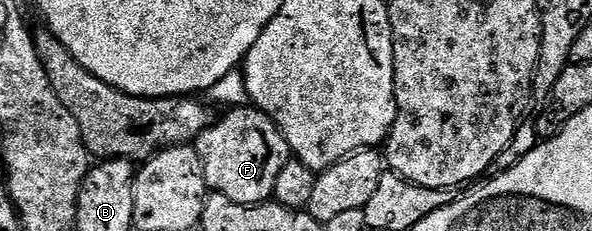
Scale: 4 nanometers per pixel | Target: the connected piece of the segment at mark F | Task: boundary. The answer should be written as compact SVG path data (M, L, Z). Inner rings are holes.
M254 105L233 107L224 115L224 119L216 118L206 127L193 144L201 157L208 188L237 205L266 203L274 196L281 169L292 158L291 146L275 122Z

